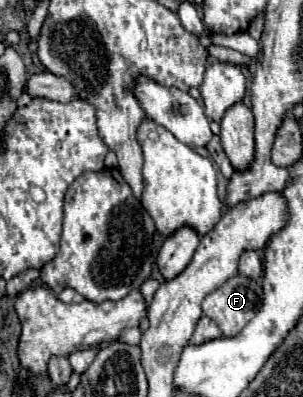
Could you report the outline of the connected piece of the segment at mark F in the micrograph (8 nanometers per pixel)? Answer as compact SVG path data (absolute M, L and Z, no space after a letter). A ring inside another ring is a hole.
M236 274L220 288L210 292L204 302L204 314L218 324L224 336L238 334L262 308L262 288L258 282Z

